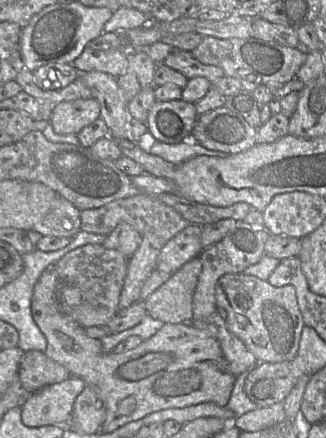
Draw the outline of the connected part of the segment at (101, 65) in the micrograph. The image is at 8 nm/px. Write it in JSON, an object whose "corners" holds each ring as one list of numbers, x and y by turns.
{"corners":[[85,48,72,65,78,72,95,70,118,78,127,68,127,55,128,51,124,50,95,51]]}

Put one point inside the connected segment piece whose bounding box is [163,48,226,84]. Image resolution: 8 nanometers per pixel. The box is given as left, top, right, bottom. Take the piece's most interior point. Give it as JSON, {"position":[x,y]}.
{"position":[181,61]}

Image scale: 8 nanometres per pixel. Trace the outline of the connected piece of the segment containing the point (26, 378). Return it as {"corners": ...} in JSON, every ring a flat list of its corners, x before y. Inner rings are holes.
{"corners":[[30,350,24,353,20,361,17,377,23,388,32,394,72,376,64,366,50,359,45,352]]}

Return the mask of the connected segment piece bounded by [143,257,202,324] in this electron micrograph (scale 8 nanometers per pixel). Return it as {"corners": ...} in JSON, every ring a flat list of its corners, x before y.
{"corners":[[198,257,181,266,143,301,146,315,167,324,191,321,192,295,201,270]]}

